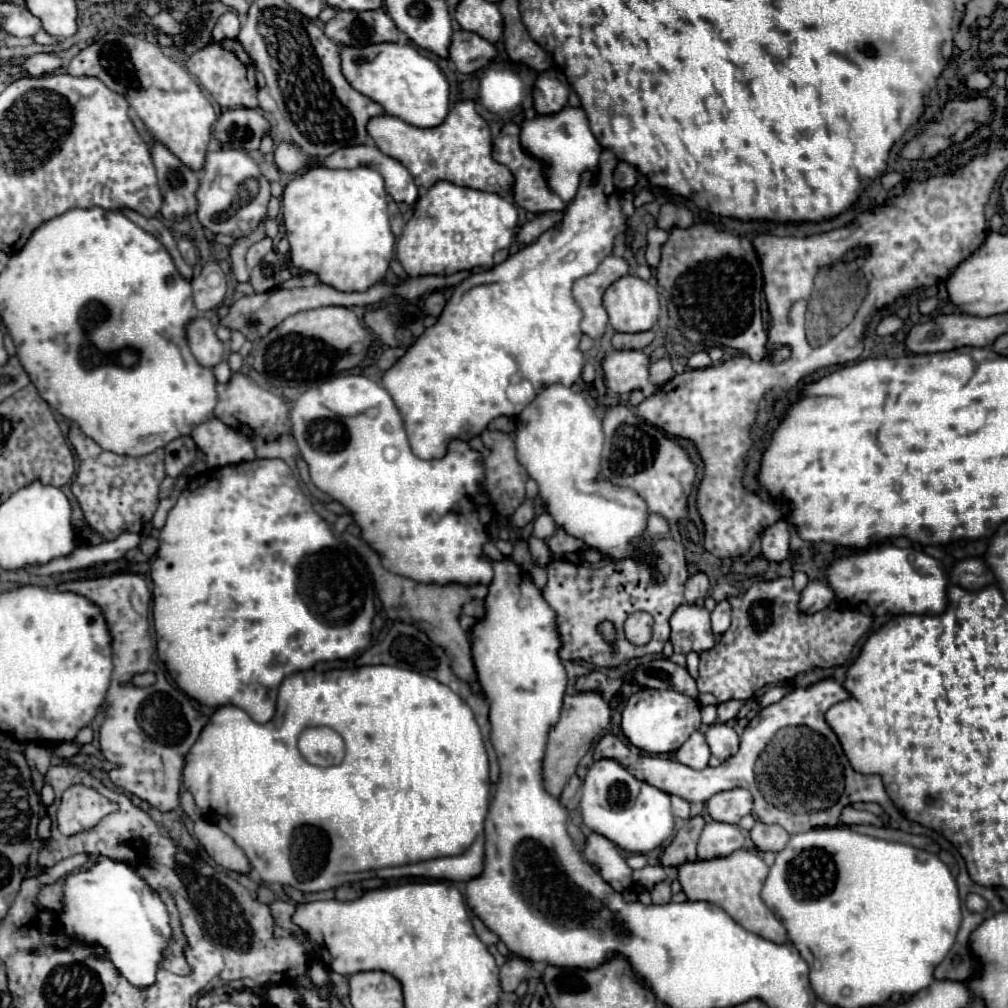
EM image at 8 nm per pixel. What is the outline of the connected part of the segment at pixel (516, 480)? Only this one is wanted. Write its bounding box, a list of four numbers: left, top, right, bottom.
[482,431,528,517]

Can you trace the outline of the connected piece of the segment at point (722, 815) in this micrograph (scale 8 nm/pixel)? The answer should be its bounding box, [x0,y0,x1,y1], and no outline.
[706,789,754,823]

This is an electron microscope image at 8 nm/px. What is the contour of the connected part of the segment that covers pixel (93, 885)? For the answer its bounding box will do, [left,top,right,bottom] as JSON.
[58,855,172,989]

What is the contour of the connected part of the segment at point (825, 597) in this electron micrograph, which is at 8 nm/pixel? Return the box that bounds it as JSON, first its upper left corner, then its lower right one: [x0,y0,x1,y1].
[798,581,834,613]

